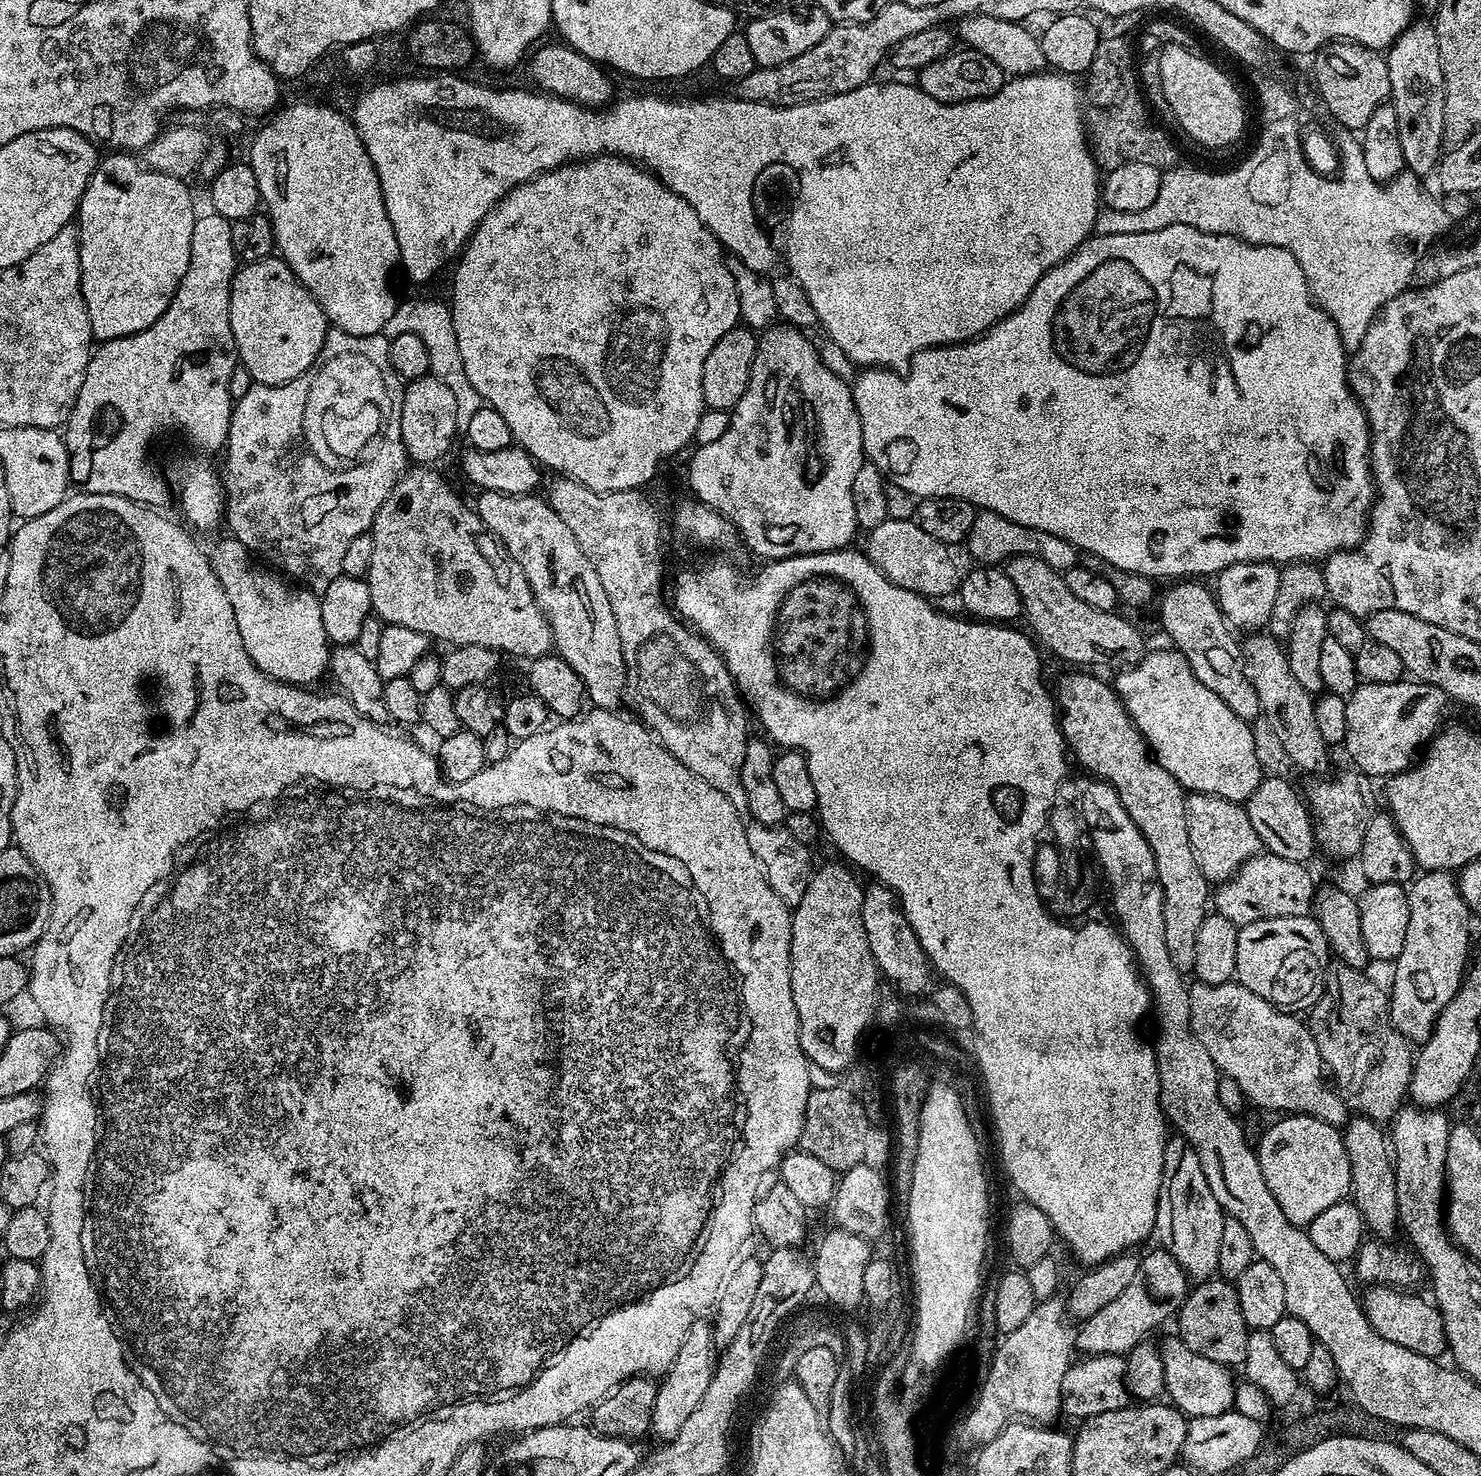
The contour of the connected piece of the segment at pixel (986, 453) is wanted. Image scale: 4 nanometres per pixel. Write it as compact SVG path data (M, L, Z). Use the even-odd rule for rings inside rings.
M1179 224L1179 225L1178 225L1178 226L1166 226L1166 230L1154 230L1154 231L1153 231L1153 232L1143 232L1143 233L1142 233L1142 234L1106 234L1106 235L1105 235L1105 236L1098 236L1098 235L1095 235L1095 234L1093 234L1093 235L1091 235L1091 236L1089 236L1089 237L1088 237L1088 239L1087 239L1087 240L1085 240L1085 242L1084 242L1084 244L1083 244L1083 245L1082 245L1082 246L1078 246L1078 250L1074 250L1074 251L1073 251L1073 252L1071 252L1071 253L1070 253L1070 255L1068 255L1068 257L1067 257L1067 258L1065 258L1065 260L1063 260L1063 262L1062 262L1062 263L1061 263L1061 264L1059 264L1059 265L1058 265L1058 266L1054 266L1054 267L1053 267L1053 268L1051 268L1051 269L1050 269L1050 271L1049 271L1049 272L1048 272L1048 273L1047 273L1047 274L1045 274L1045 276L1044 276L1044 277L1042 277L1042 278L1041 278L1041 280L1039 280L1039 282L1037 282L1037 283L1036 283L1036 285L1035 285L1035 286L1034 286L1034 290L1030 290L1030 294L1029 294L1029 295L1028 295L1028 297L1027 297L1027 298L1026 298L1026 302L1025 302L1025 303L1024 303L1024 304L1023 304L1023 306L1021 306L1021 308L1015 308L1015 309L1014 309L1014 311L1013 311L1013 312L1011 312L1011 313L1010 313L1010 315L1009 315L1009 316L1007 316L1007 317L1006 317L1006 318L1005 318L1005 320L999 320L999 322L998 322L998 323L997 323L997 324L996 324L996 325L994 325L994 326L993 326L993 327L992 327L992 328L989 328L989 329L988 329L988 331L987 331L987 332L984 332L984 333L983 333L983 334L981 334L981 335L980 335L980 336L977 336L977 337L976 337L976 339L975 339L975 340L966 340L966 341L964 341L964 343L963 343L963 344L946 344L946 345L944 345L944 347L943 347L943 348L927 348L927 349L926 349L926 350L922 350L922 351L921 351L921 352L919 352L919 353L918 353L918 354L914 354L914 358L913 358L913 359L912 359L912 362L911 362L911 364L909 364L909 365L908 365L908 367L907 367L907 369L906 369L906 371L905 371L905 372L904 372L904 373L903 373L903 375L901 375L901 373L899 373L899 372L894 372L894 371L892 371L892 369L891 369L891 368L878 368L878 367L875 367L875 366L872 366L872 367L869 367L869 368L868 368L868 369L867 369L867 370L864 370L864 371L861 371L861 372L864 372L864 373L862 373L862 374L861 374L861 376L860 376L860 377L858 377L858 378L857 378L857 380L854 380L854 383L853 383L853 384L852 384L852 397L853 397L853 398L854 398L854 402L855 402L855 403L856 403L856 409L857 409L857 410L858 410L858 418L859 418L859 419L860 419L860 421L861 421L861 422L862 422L862 442L863 442L863 443L864 443L864 455L865 455L865 457L867 457L867 459L868 459L868 460L869 460L869 461L870 461L870 463L872 463L872 464L873 464L873 465L874 465L874 466L878 466L878 467L879 467L879 468L880 468L880 470L881 470L881 472L883 472L883 473L884 473L884 475L885 475L885 477L887 477L887 479L888 479L888 480L889 480L889 481L891 481L891 483L894 483L894 484L897 484L897 485L898 485L898 486L902 486L902 490L906 490L906 491L907 491L907 492L909 492L909 493L910 493L910 494L911 494L911 495L912 495L912 496L914 496L914 497L917 497L917 498L927 498L927 497L929 497L929 496L949 496L949 497L950 497L950 498L962 498L962 499L963 499L963 500L965 500L965 501L966 501L966 502L970 502L970 503L971 503L971 504L972 504L972 505L973 505L973 506L975 506L975 507L976 507L976 508L977 508L977 509L978 509L978 510L983 510L983 511L986 511L986 512L993 512L993 513L994 513L994 514L1002 514L1002 518L1010 518L1010 522L1018 522L1018 526L1030 526L1030 527L1031 527L1031 528L1033 528L1033 529L1034 529L1034 530L1046 530L1046 534L1055 534L1055 535L1056 535L1056 536L1057 536L1057 537L1058 537L1058 538L1066 538L1066 542L1070 542L1070 543L1071 543L1071 544L1073 544L1073 545L1074 545L1074 547L1075 547L1075 548L1076 548L1076 549L1078 549L1078 550L1079 550L1079 551L1080 551L1080 552L1089 552L1089 553L1090 553L1090 554L1094 554L1094 555L1097 555L1097 556L1098 556L1098 558L1100 558L1100 559L1102 559L1102 560L1105 560L1105 561L1106 561L1106 562L1108 562L1108 563L1112 563L1112 564L1113 564L1113 565L1114 565L1114 566L1116 566L1116 567L1120 567L1120 568L1121 568L1121 569L1122 569L1122 570L1124 570L1124 571L1130 571L1130 572L1133 572L1133 573L1134 573L1134 574L1138 574L1138 575L1144 575L1144 576L1149 576L1149 577L1151 577L1151 578L1158 578L1158 576L1176 576L1176 577L1172 577L1172 578L1208 578L1208 577L1211 577L1211 576L1212 576L1212 575L1213 575L1213 574L1215 574L1215 573L1217 573L1217 572L1221 572L1221 571L1222 571L1222 569L1223 569L1223 568L1228 568L1228 567L1229 567L1229 566L1231 566L1231 565L1232 565L1232 564L1241 564L1241 563L1242 563L1242 562L1262 562L1262 561L1263 561L1263 560L1270 560L1270 561L1272 561L1272 563L1273 563L1273 564L1275 564L1275 565L1277 565L1277 566L1283 566L1283 565L1286 565L1286 564L1295 564L1295 563L1297 563L1297 562L1320 562L1320 561L1323 561L1323 560L1324 560L1324 559L1325 559L1325 558L1327 558L1327 557L1329 557L1329 556L1332 556L1332 555L1333 555L1333 554L1334 554L1334 553L1336 553L1336 552L1342 552L1342 551L1345 551L1345 550L1347 550L1347 549L1350 549L1350 548L1355 548L1355 547L1356 547L1356 545L1357 545L1357 544L1359 544L1359 543L1360 543L1360 541L1361 541L1361 540L1363 540L1363 538L1364 538L1364 533L1365 533L1365 532L1367 532L1367 530L1368 530L1368 518L1369 518L1369 515L1370 515L1370 513L1371 513L1371 511L1372 511L1372 502L1373 502L1373 499L1374 499L1374 481L1373 481L1373 479L1372 479L1372 461L1371 461L1371 459L1370 459L1370 429L1369 429L1369 427L1368 427L1368 419L1367 419L1367 418L1366 418L1366 414L1365 414L1365 413L1364 413L1364 411L1363 411L1363 410L1362 410L1362 406L1361 406L1361 405L1360 405L1360 403L1358 403L1358 401L1357 401L1357 400L1356 400L1356 396L1355 396L1355 395L1354 395L1354 393L1352 393L1352 388L1351 388L1351 386L1350 386L1350 385L1348 385L1348 366L1347 366L1347 363L1346 363L1346 353L1345 353L1345 350L1344 350L1344 347L1343 347L1343 346L1342 346L1342 338L1341 338L1341 337L1340 337L1340 331L1339 331L1339 330L1338 330L1338 326L1334 326L1334 322L1333 322L1333 321L1332 321L1332 319L1331 319L1331 318L1329 318L1329 317L1328 317L1328 316L1327 316L1327 315L1326 315L1326 314L1325 314L1325 313L1324 313L1324 312L1323 312L1323 310L1321 310L1321 308L1320 308L1320 305L1319 305L1319 304L1317 304L1317 303L1316 303L1316 301L1315 301L1315 300L1313 300L1313 298L1312 298L1312 294L1311 294L1311 292L1309 292L1309 290L1308 290L1308 283L1307 283L1307 282L1306 282L1306 278L1305 278L1305 277L1304 277L1304 275L1303 275L1303 274L1302 274L1302 266L1298 266L1298 258L1294 258L1294 254L1290 254L1290 250L1282 250L1282 246L1262 246L1262 245L1261 245L1261 244L1248 244L1248 243L1246 243L1246 241L1245 241L1245 240L1239 240L1239 239L1238 239L1238 238L1237 238L1237 237L1236 237L1236 236L1223 236L1223 235L1222 235L1222 234L1210 234L1210 233L1209 233L1209 232L1203 232L1203 231L1202 231L1202 230L1198 230L1198 229L1197 229L1197 228L1195 228L1195 227L1194 227L1194 226L1186 226L1186 225L1185 225L1185 224Z

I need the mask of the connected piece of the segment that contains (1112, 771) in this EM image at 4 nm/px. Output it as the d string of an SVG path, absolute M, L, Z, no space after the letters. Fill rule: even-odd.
M1068 670L1064 677L1054 684L1054 699L1059 712L1060 735L1067 751L1076 755L1076 760L1093 777L1099 778L1105 784L1116 790L1122 806L1126 806L1126 814L1142 830L1142 838L1154 850L1154 864L1158 866L1158 880L1162 882L1162 918L1166 918L1166 947L1178 970L1188 974L1194 966L1194 953L1198 942L1198 930L1204 917L1210 912L1210 881L1198 870L1198 862L1194 858L1194 850L1190 850L1190 830L1186 822L1186 789L1177 782L1174 774L1166 770L1156 761L1152 749L1144 741L1144 735L1124 709L1124 703L1115 687L1096 676L1091 676L1088 670Z

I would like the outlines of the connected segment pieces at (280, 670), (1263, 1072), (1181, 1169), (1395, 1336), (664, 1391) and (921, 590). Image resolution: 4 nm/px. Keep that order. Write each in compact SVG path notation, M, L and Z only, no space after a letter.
M227 539L210 548L210 559L214 574L222 590L226 590L226 599L234 609L234 619L238 622L238 634L242 634L246 654L250 654L254 666L270 678L281 680L284 684L315 685L312 683L328 672L330 655L321 597L281 578L275 571L257 562L242 542Z
M1234 980L1220 984L1195 981L1189 985L1189 994L1192 1032L1209 1051L1221 1075L1234 1078L1242 1088L1245 1099L1280 1112L1276 1114L1295 1110L1343 1129L1350 1119L1348 1103L1326 1079L1318 1042L1301 1017L1291 1016L1291 1011L1266 1002Z
M1176 1134L1173 1137L1164 1145L1164 1177L1156 1207L1154 1236L1160 1239L1159 1247L1182 1266L1189 1281L1203 1282L1217 1275L1218 1245L1226 1213L1218 1198L1214 1198L1206 1174L1202 1174L1198 1154L1194 1154L1183 1136Z
M1373 1284L1367 1291L1362 1296L1364 1313L1370 1326L1374 1326L1374 1330L1378 1330L1386 1342L1398 1342L1398 1346L1406 1346L1406 1350L1414 1350L1423 1356L1440 1358L1445 1355L1448 1339L1444 1333L1442 1314L1431 1299L1411 1296L1408 1293L1411 1291L1386 1284Z
M711 1323L692 1324L682 1342L682 1350L678 1350L674 1362L668 1367L667 1372L663 1373L656 1389L650 1432L651 1435L657 1436L657 1441L667 1442L674 1439L678 1430L682 1430L682 1426L698 1406L698 1402L702 1402L702 1394L706 1394L706 1386L710 1386L714 1371L714 1352L712 1356L712 1351L714 1351L714 1345Z
M887 520L882 526L874 526L868 533L866 555L883 576L894 586L902 586L919 596L937 598L957 591L958 572L952 561L949 545L930 538L922 526L911 520Z

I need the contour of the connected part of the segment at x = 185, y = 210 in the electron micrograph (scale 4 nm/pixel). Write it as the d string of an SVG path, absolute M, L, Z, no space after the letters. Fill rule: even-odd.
M132 154L108 155L112 156L106 157L105 160L103 157L97 163L96 172L90 178L90 182L80 199L80 210L78 213L78 231L80 234L80 289L86 302L86 310L90 318L93 337L100 342L138 334L142 330L154 326L154 322L158 322L158 318L162 318L162 314L166 314L166 310L170 306L170 302L174 298L174 294L178 290L178 286L182 282L186 270L190 266L190 238L194 238L194 226L196 225L196 217L198 215L198 209L192 205L192 192L184 185L187 183L181 177L156 172L141 163L137 157L136 161L132 157L135 155Z

